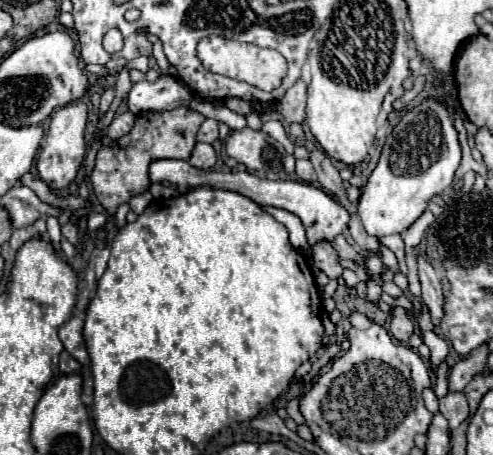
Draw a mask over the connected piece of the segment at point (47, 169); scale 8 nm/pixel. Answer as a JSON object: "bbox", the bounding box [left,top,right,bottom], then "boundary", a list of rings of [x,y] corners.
{"bbox":[36,100,88,190],"boundary":[[[82,100],[70,102],[62,108],[58,108],[50,116],[50,126],[48,126],[48,132],[46,132],[38,162],[36,162],[36,170],[38,170],[40,178],[48,184],[48,188],[60,190],[60,188],[66,188],[74,180],[74,176],[84,160],[84,154],[86,154],[86,140],[84,140],[86,122],[88,122],[88,106]]]}

